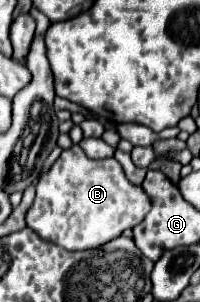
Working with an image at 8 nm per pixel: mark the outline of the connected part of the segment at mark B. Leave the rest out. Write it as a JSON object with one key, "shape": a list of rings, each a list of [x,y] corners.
{"shape":[[[71,146],[69,150],[63,150],[61,156],[55,160],[51,170],[43,174],[37,182],[37,194],[31,204],[31,208],[25,214],[27,226],[41,236],[41,240],[49,240],[65,250],[91,250],[99,248],[105,242],[117,238],[127,228],[135,228],[149,212],[151,200],[143,186],[133,184],[121,164],[115,158],[103,158],[103,160],[91,160],[79,146]]]}

